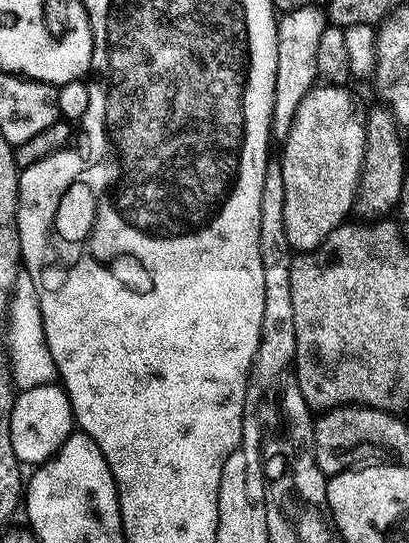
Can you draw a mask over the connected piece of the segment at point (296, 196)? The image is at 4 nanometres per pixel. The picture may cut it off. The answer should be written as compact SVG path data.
M314 85L305 97L300 101L294 113L294 120L291 121L290 131L284 136L286 144L282 147L282 227L286 230L285 242L289 243L295 252L301 253L311 251L313 247L318 247L337 228L343 226L346 213L350 205L356 201L356 186L361 171L362 158L364 157L364 145L366 141L366 125L363 116L358 116L358 111L354 108L354 99L346 92L345 86Z

